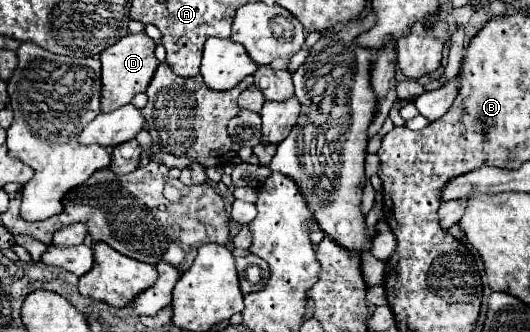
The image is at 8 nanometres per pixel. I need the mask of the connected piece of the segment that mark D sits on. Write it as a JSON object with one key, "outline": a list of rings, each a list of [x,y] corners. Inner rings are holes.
{"outline":[[[126,34],[122,40],[112,44],[100,54],[102,62],[102,112],[112,112],[124,104],[128,104],[134,94],[144,92],[158,68],[158,60],[154,56],[156,42],[146,34]]]}

